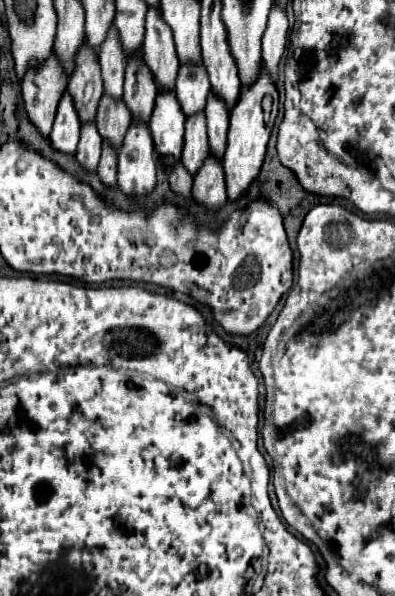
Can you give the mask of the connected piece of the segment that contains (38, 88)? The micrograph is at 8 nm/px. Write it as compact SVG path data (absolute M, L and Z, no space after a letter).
M50 56L40 66L40 70L34 70L34 74L28 74L22 82L26 114L42 136L50 136L58 102L66 90L66 82L66 74L56 56Z

